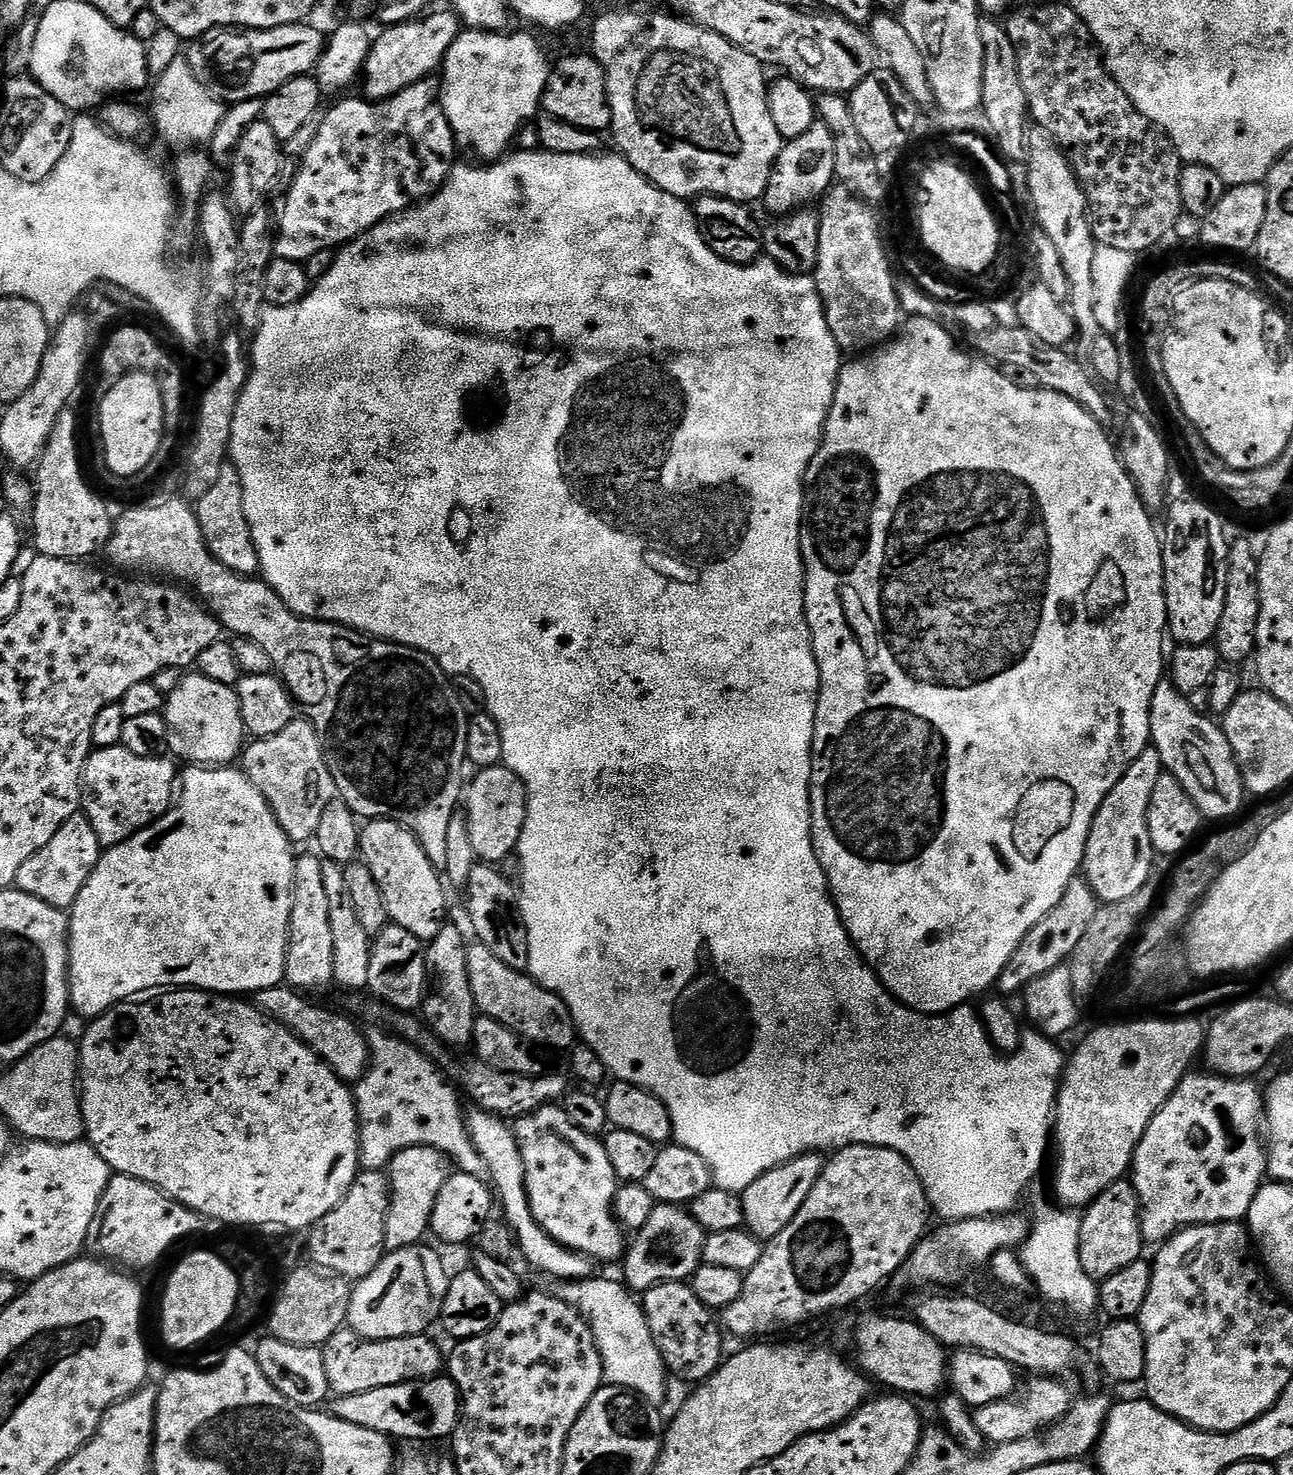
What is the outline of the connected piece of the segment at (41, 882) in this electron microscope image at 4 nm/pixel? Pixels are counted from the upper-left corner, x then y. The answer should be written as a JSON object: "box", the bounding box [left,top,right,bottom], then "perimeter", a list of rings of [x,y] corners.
{"box":[15,815,102,909],"perimeter":[[[74,815],[60,827],[54,838],[50,838],[50,842],[46,842],[46,846],[42,846],[42,850],[38,850],[38,854],[34,854],[34,858],[30,858],[30,862],[22,866],[22,870],[18,870],[15,887],[55,908],[71,909],[94,866],[98,866],[101,855],[102,845],[88,817]]]}

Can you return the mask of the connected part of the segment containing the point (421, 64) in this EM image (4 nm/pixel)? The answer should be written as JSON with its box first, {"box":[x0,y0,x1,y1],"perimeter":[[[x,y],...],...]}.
{"box":[362,10,462,102],"perimeter":[[[432,10],[427,14],[408,20],[404,24],[393,24],[383,29],[380,37],[371,41],[368,57],[362,73],[363,95],[375,102],[389,100],[402,90],[414,86],[418,82],[429,79],[432,71],[443,65],[448,48],[461,34],[462,21],[451,10]]]}

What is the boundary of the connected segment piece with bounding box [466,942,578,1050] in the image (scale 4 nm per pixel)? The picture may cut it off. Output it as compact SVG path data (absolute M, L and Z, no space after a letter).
M469 943L466 974L470 978L470 990L474 994L479 1015L494 1018L494 1022L506 1026L533 1046L568 1050L577 1043L576 1023L573 1022L570 1010L562 1002L562 998L550 989L543 988L527 972L510 970L510 966L506 966L506 962L499 958L494 958L494 953L486 950L484 944Z

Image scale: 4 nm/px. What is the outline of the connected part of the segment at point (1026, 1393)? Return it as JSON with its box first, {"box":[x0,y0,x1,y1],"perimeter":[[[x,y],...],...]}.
{"box":[973,1375,1074,1445],"perimeter":[[[1033,1375],[1025,1380],[1028,1381],[1025,1384],[1023,1381],[1009,1399],[984,1404],[973,1411],[974,1422],[989,1445],[1018,1442],[1027,1436],[1037,1435],[1063,1420],[1072,1409],[1074,1395],[1064,1385],[1063,1379]]]}

